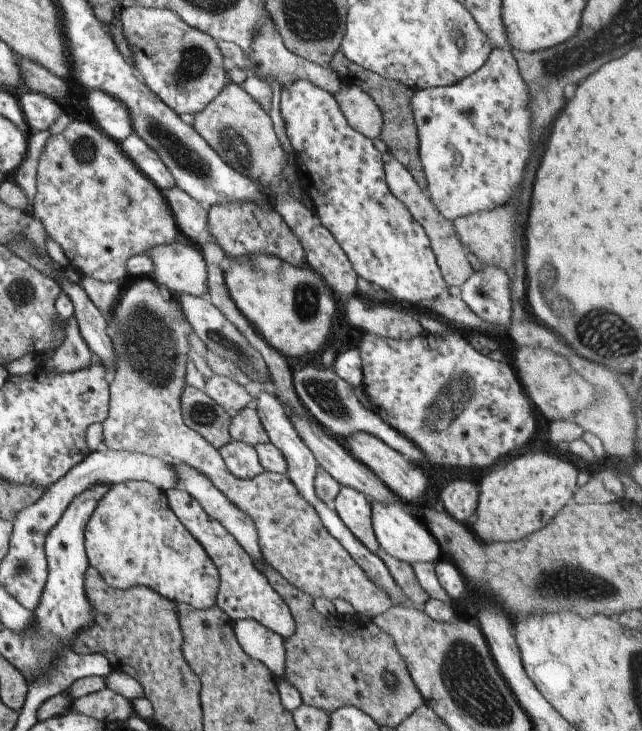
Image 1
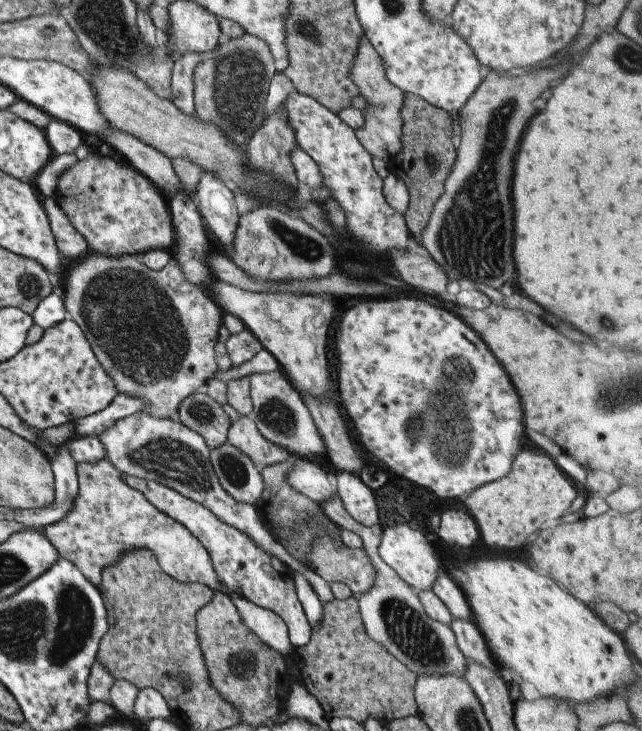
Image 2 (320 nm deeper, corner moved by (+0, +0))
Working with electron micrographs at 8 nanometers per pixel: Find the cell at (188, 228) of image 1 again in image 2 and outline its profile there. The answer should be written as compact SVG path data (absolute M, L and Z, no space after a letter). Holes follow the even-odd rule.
M259 205L238 218L232 247L226 251L246 275L266 281L300 281L327 276L333 270L335 246L299 217L271 205Z

